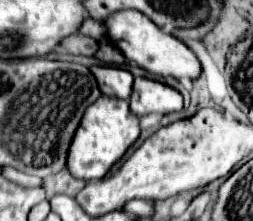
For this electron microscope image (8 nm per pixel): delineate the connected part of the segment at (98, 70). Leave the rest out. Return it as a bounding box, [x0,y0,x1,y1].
[90,66,134,100]

